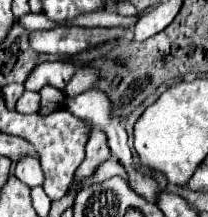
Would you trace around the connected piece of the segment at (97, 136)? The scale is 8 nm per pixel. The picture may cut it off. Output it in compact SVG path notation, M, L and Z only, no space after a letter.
M93 129L91 135L89 135L89 141L87 141L87 147L85 147L85 159L75 171L75 181L71 183L69 193L73 193L77 185L81 185L85 179L89 179L95 173L95 169L103 161L107 161L109 157L111 157L111 153L109 153L109 147L107 147L107 137L103 135L103 131Z

